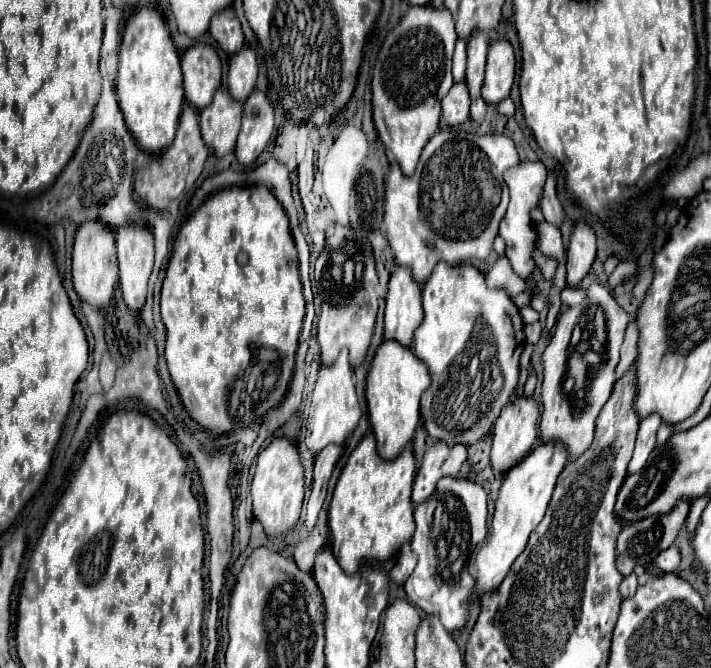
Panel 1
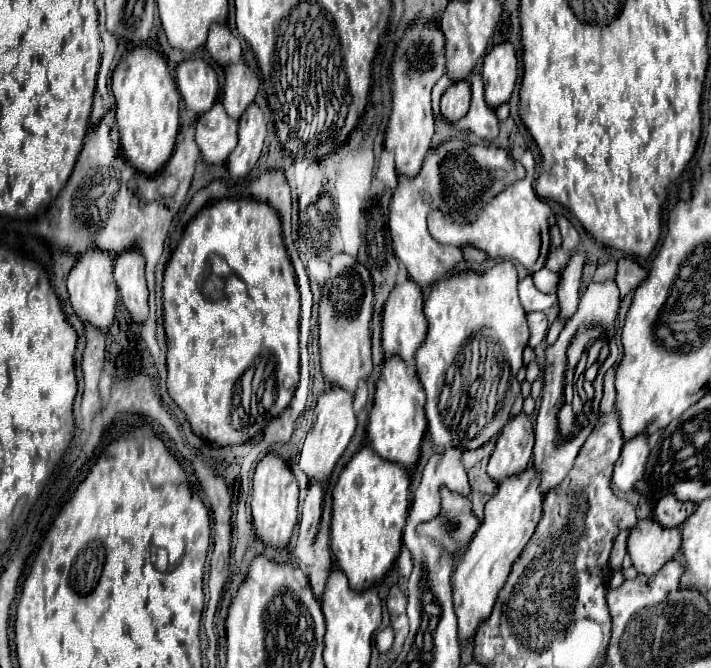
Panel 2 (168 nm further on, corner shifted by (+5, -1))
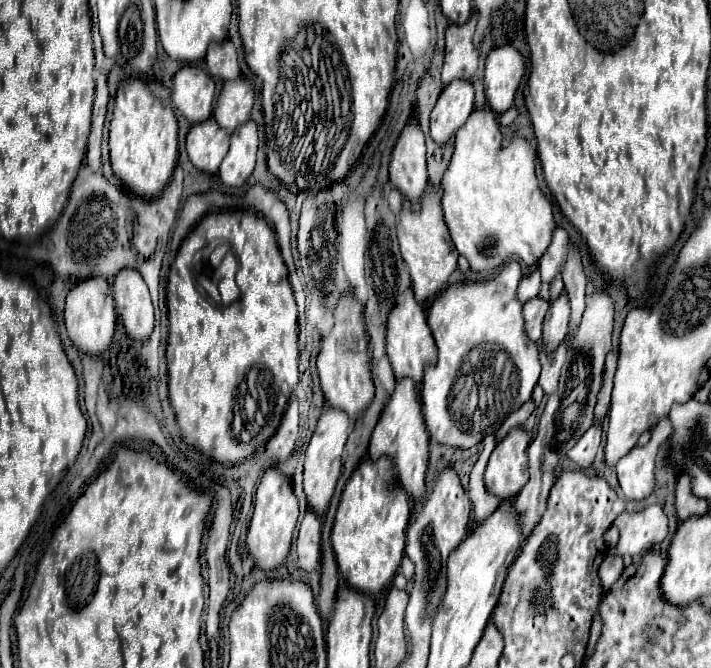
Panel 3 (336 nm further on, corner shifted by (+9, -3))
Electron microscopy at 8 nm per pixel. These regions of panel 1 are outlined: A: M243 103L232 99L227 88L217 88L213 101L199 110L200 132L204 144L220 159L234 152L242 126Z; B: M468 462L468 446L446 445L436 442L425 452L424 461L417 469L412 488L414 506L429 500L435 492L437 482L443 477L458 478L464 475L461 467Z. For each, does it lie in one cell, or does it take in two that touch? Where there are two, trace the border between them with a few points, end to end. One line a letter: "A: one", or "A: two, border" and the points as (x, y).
A: one
B: one

